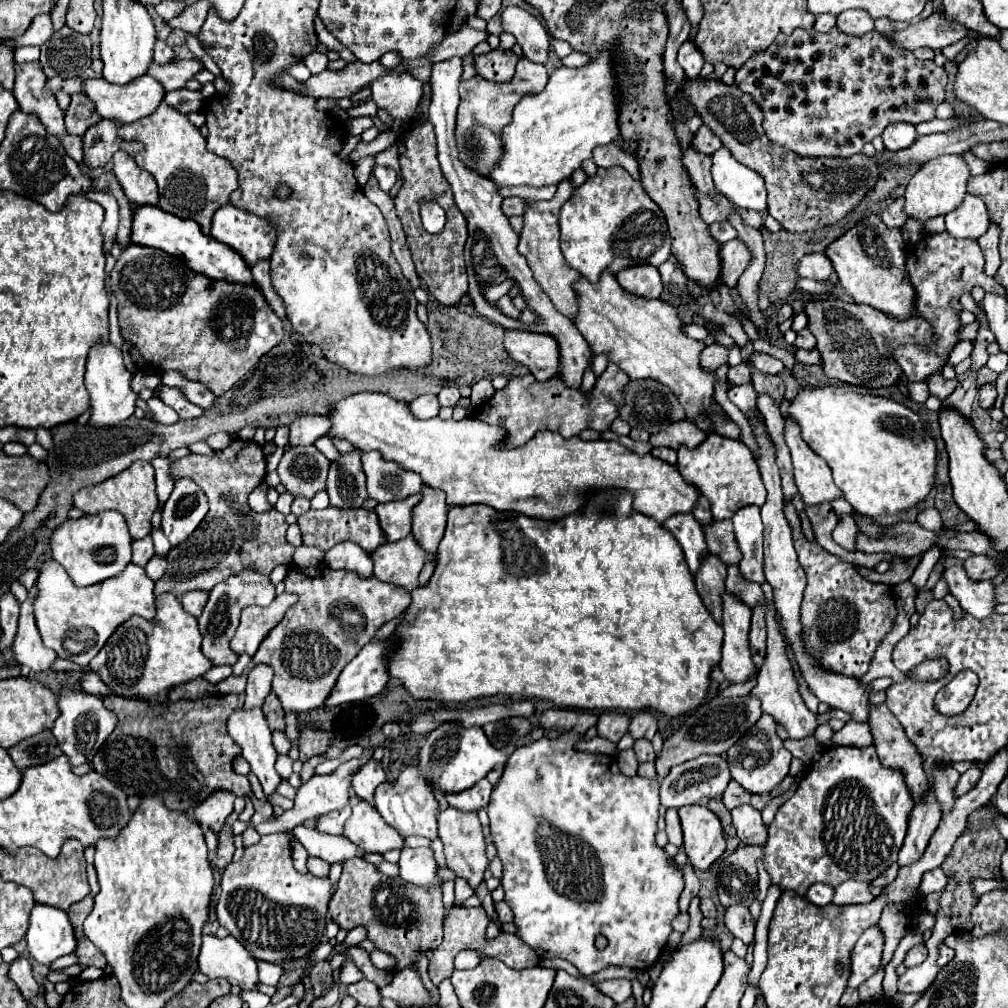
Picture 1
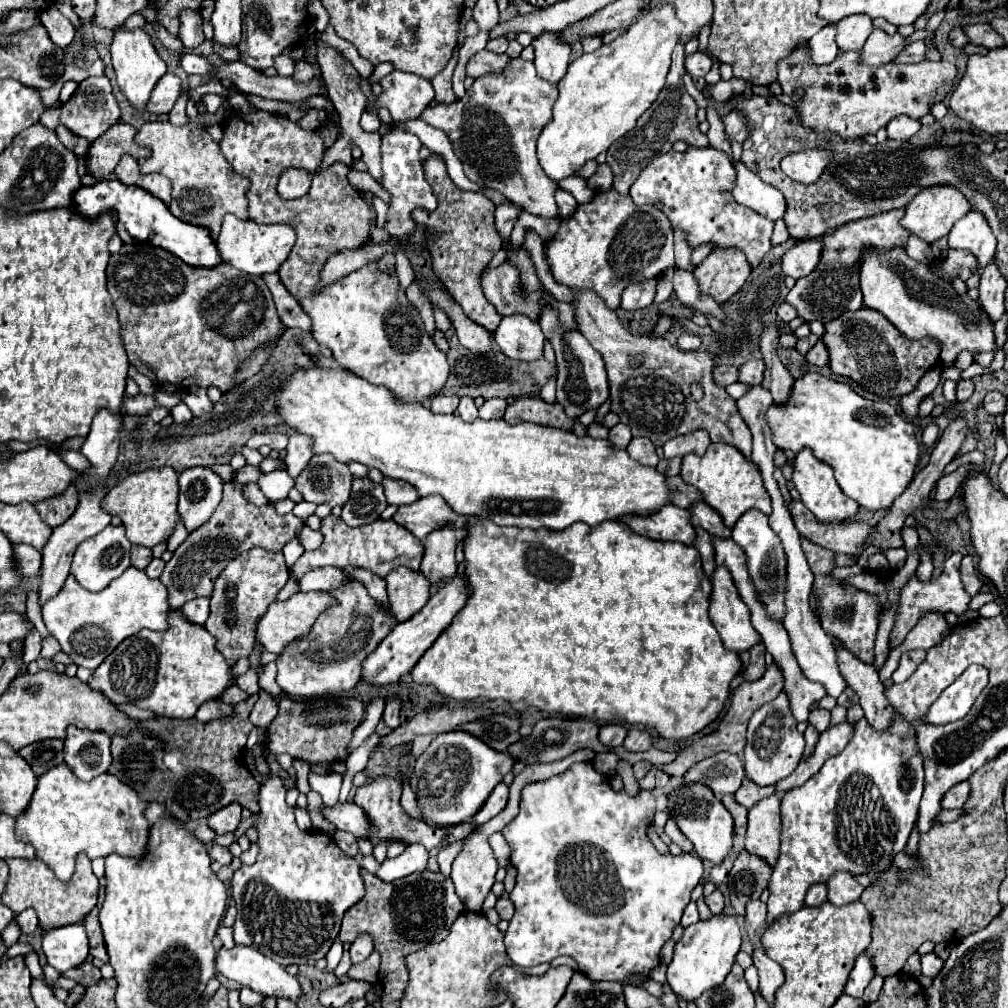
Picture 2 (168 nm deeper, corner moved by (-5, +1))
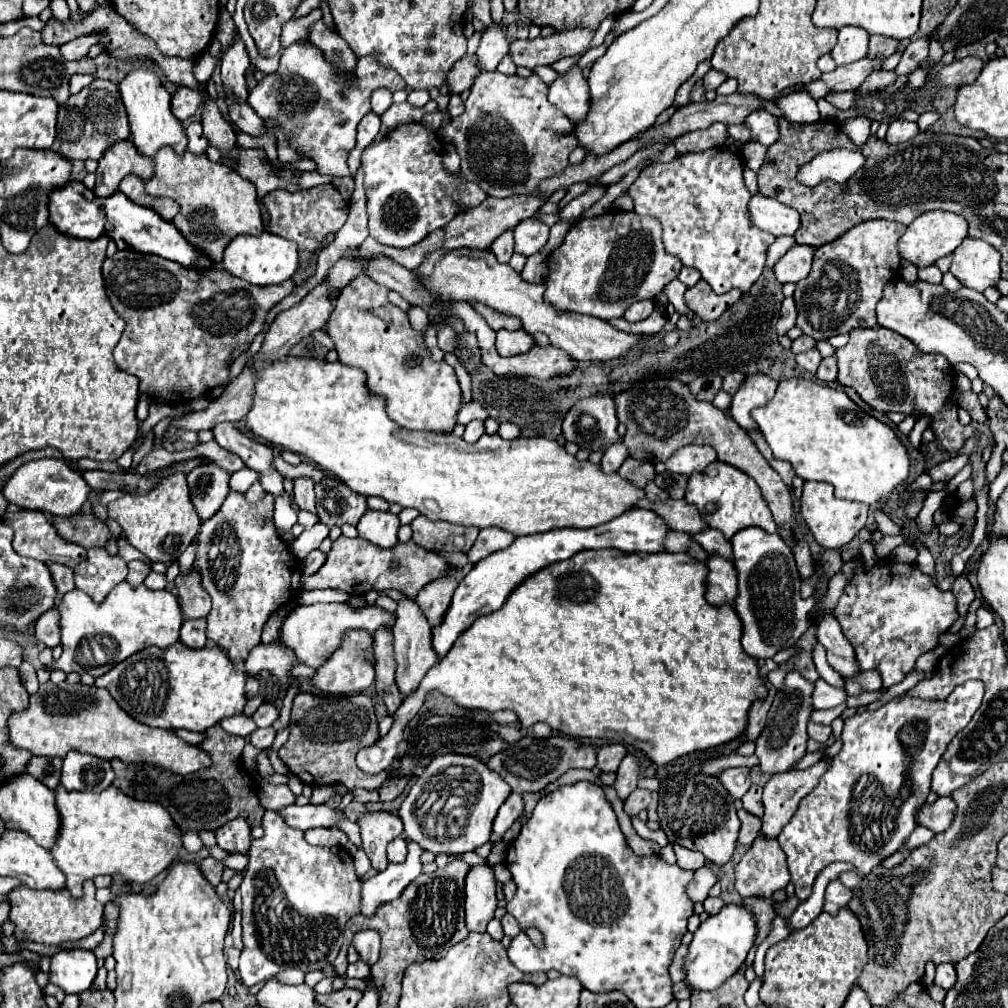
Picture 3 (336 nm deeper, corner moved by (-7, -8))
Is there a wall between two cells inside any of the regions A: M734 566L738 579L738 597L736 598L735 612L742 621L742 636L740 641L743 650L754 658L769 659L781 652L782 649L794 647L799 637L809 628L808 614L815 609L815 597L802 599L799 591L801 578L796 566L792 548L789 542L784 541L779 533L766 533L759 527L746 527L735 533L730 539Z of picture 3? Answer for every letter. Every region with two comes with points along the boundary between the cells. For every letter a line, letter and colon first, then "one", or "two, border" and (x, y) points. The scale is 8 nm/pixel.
A: one

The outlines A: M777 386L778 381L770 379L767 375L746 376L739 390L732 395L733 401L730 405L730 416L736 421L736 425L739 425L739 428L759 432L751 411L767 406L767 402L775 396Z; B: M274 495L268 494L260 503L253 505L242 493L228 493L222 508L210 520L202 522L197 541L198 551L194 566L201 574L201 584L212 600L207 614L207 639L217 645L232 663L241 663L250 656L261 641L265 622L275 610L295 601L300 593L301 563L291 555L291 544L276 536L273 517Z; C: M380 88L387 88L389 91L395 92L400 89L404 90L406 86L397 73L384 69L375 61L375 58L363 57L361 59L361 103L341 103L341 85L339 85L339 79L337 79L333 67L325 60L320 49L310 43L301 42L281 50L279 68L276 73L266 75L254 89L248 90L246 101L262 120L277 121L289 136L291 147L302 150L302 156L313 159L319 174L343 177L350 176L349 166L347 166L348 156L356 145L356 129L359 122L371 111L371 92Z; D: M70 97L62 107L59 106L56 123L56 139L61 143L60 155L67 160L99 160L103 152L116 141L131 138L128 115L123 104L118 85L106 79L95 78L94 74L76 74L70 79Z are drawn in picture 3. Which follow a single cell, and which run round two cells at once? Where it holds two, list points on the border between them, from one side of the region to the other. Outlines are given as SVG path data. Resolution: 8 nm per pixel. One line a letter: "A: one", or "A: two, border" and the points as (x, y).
A: one
B: one
C: one
D: two, border (96, 78), (78, 92), (71, 94)

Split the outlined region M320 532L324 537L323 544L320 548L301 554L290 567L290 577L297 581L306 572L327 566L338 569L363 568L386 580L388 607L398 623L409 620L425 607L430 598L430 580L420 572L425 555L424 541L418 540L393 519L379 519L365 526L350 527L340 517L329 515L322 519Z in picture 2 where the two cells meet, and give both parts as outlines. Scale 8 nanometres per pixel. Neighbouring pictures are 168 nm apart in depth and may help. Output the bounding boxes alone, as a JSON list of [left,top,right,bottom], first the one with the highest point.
[[290,515,425,581],[384,567,430,623]]

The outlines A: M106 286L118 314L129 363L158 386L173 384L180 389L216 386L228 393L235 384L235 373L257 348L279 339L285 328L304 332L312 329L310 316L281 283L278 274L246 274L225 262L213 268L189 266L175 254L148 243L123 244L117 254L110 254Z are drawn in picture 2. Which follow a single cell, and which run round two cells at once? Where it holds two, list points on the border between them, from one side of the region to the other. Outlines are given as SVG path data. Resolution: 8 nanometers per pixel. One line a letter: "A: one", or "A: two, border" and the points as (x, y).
A: two, border (263, 275), (262, 278), (270, 291), (278, 318), (285, 327)

